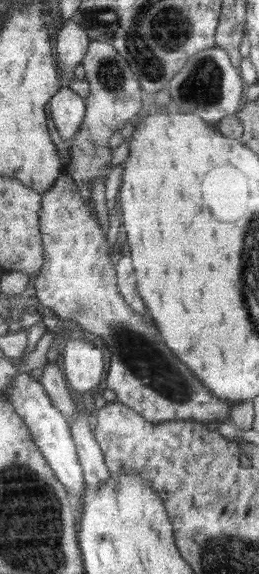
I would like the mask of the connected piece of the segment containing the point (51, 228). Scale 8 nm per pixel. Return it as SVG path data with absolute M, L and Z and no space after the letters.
M66 171L57 179L53 188L43 194L40 230L43 236L45 263L35 279L36 299L51 309L60 321L74 321L93 335L99 335L110 350L110 368L106 376L106 387L116 393L117 401L140 412L151 423L177 420L195 420L203 424L232 421L233 403L221 399L197 377L191 369L181 363L163 341L157 325L151 333L147 319L125 301L117 287L117 271L111 261L111 246L107 243L107 232L103 231L99 219L93 215L92 207L77 187L74 177Z

